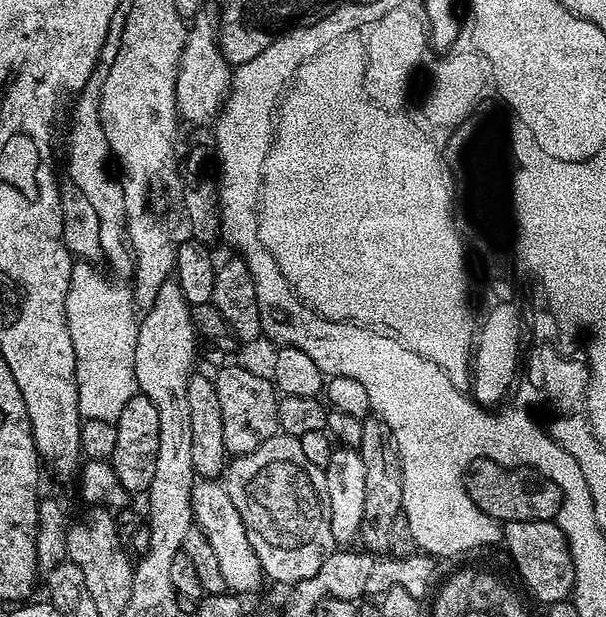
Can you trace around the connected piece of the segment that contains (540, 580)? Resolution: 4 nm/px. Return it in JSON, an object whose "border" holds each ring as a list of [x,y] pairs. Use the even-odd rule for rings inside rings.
{"border":[[[517,520],[508,522],[507,551],[512,555],[517,570],[523,574],[523,583],[539,599],[566,600],[575,588],[573,557],[569,553],[567,536],[552,520]]]}

